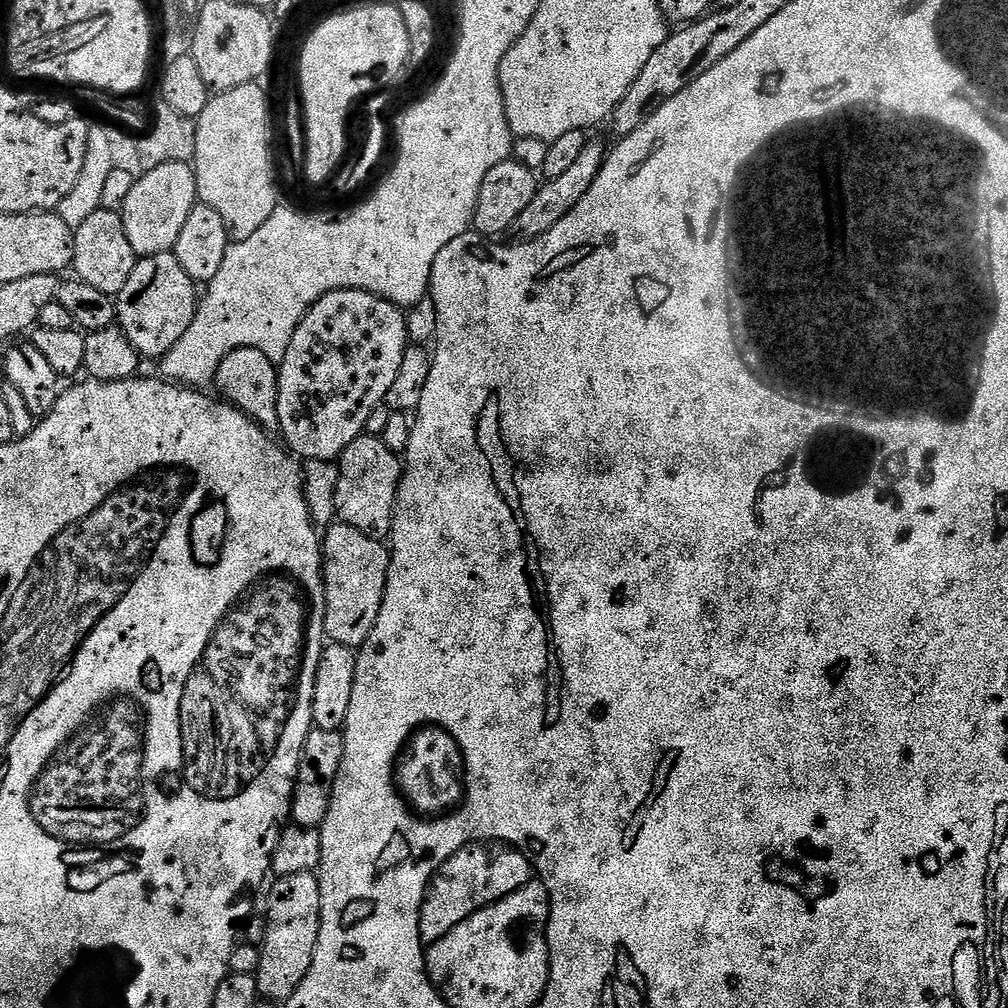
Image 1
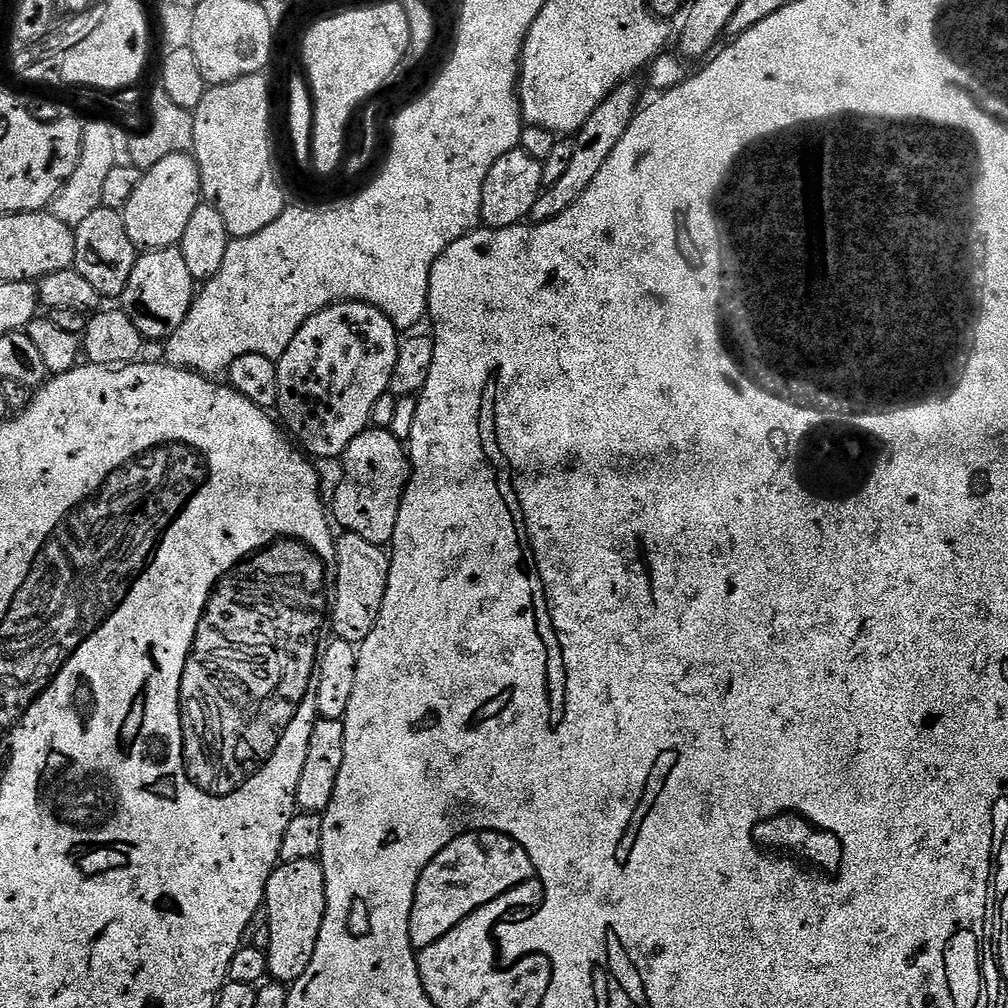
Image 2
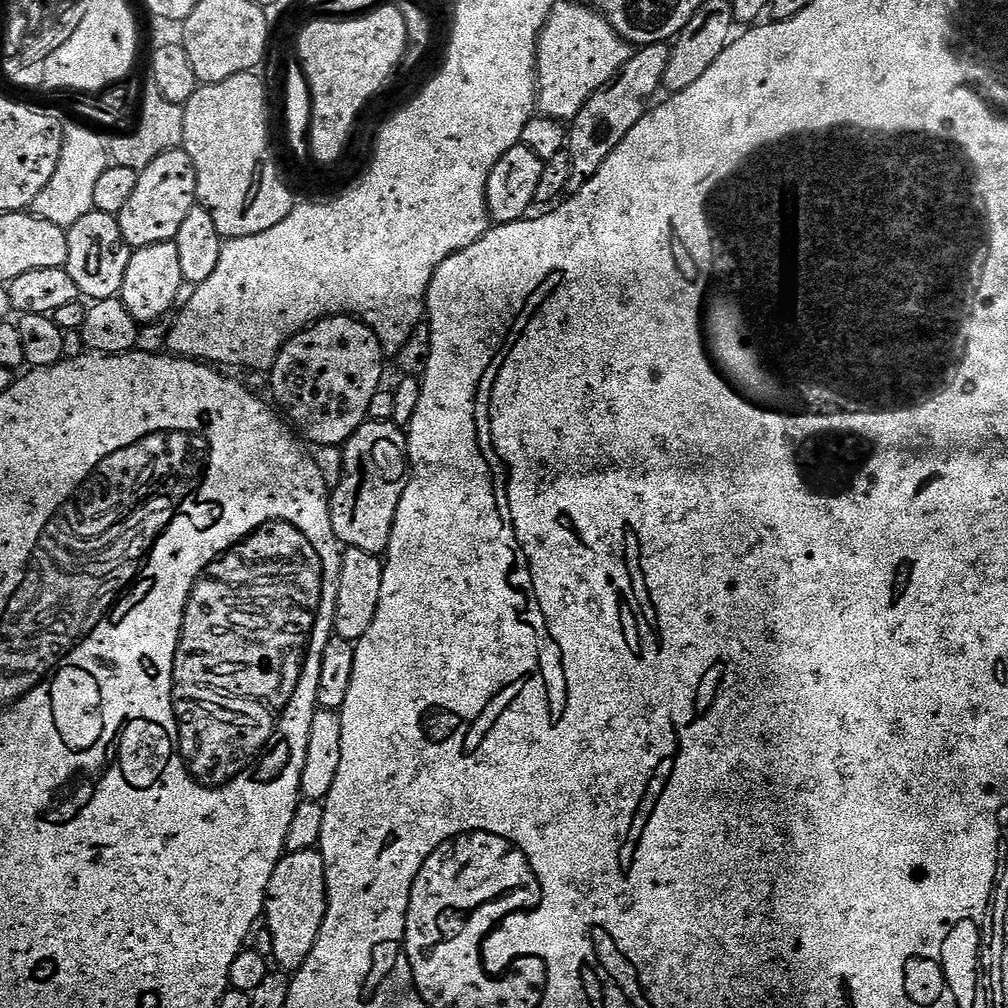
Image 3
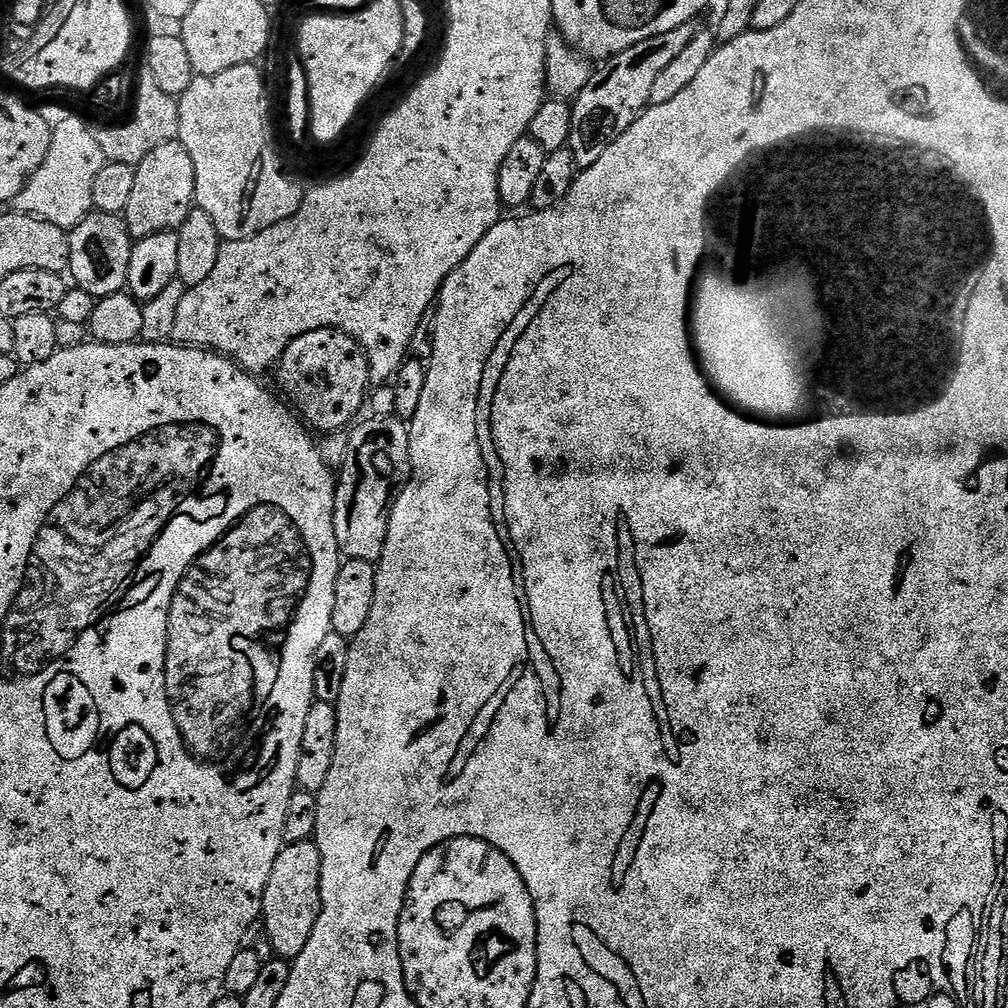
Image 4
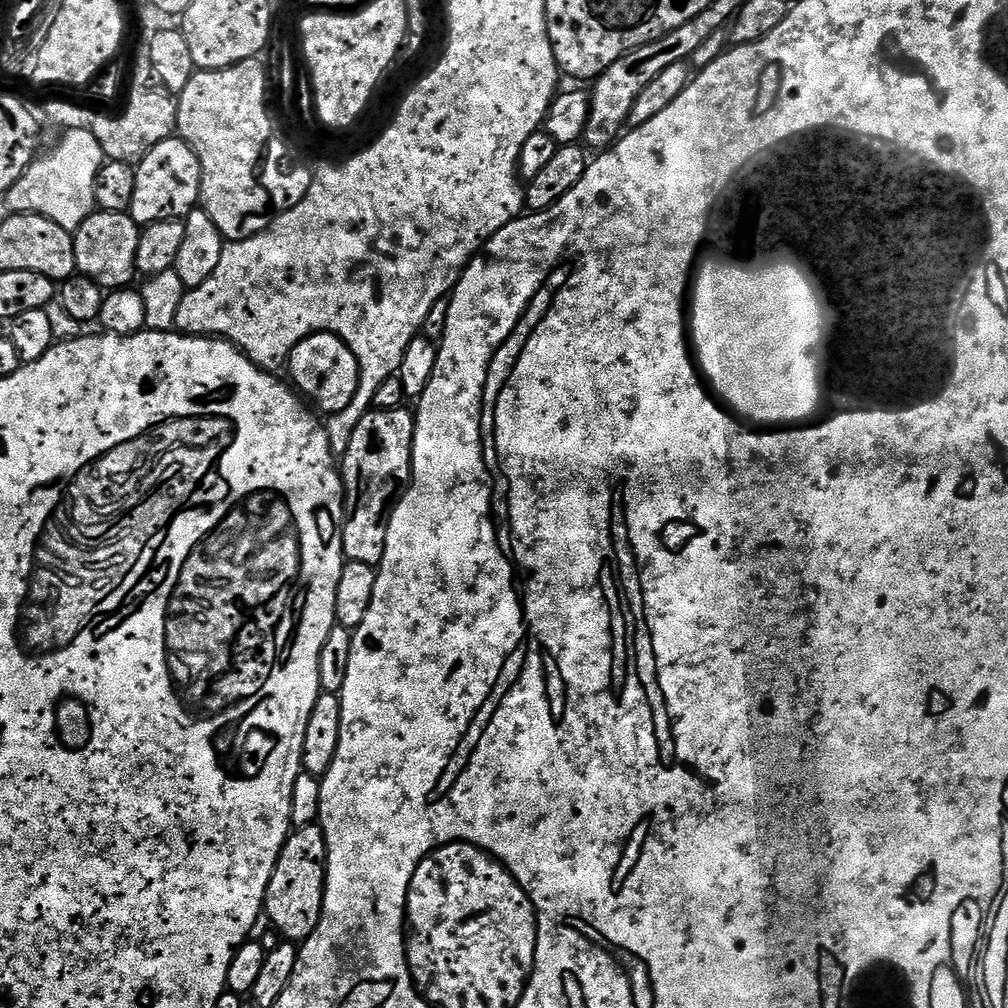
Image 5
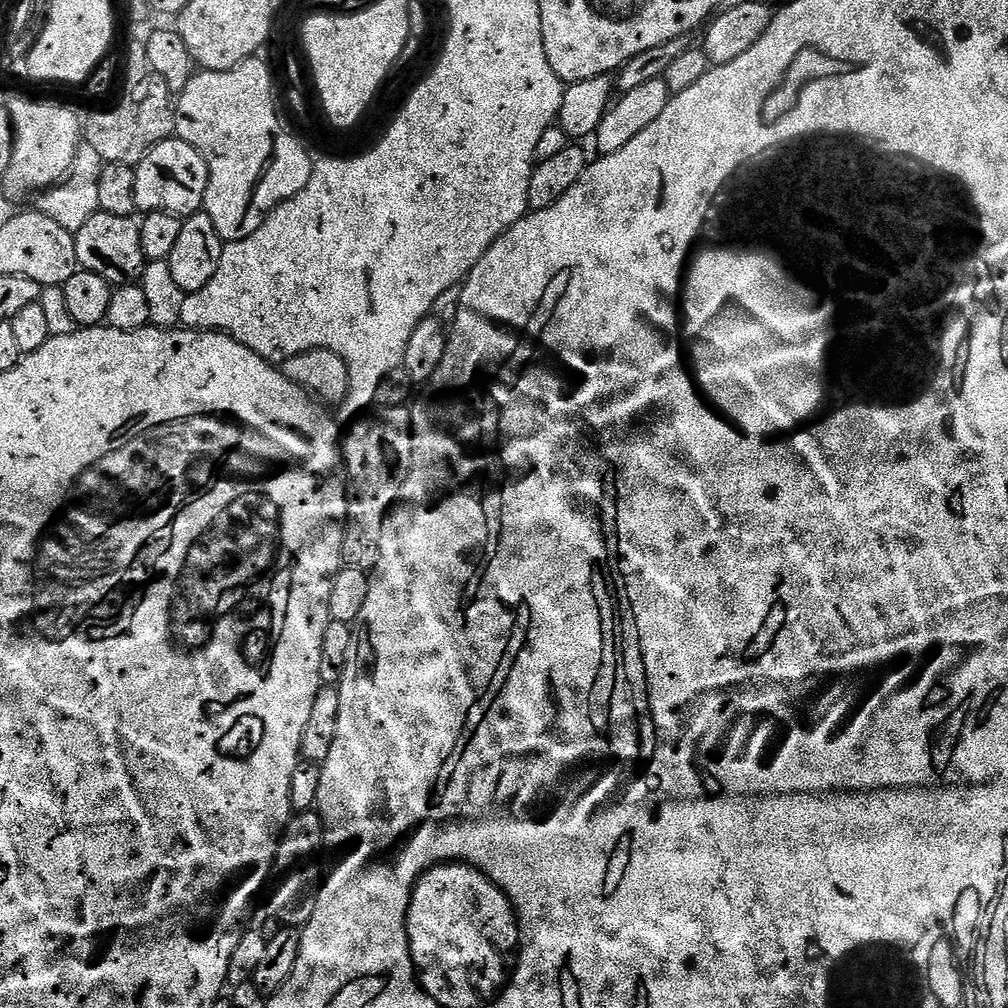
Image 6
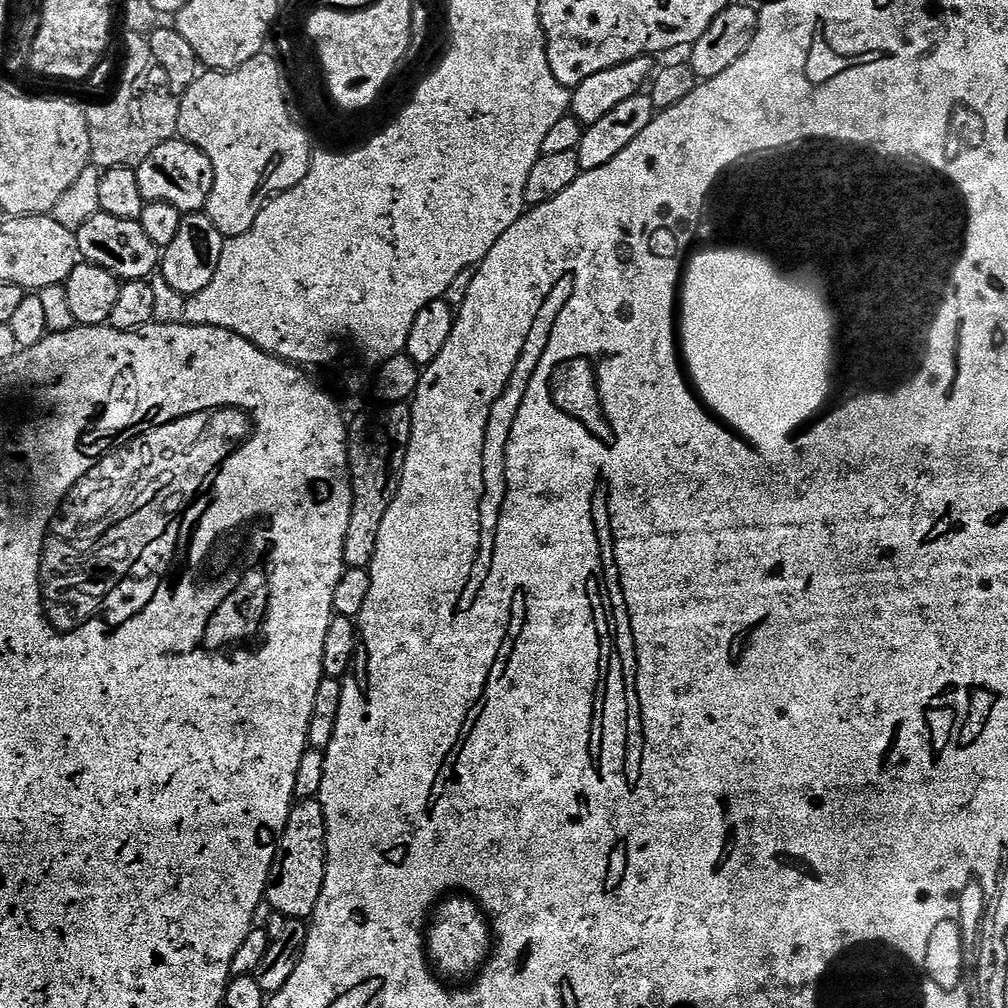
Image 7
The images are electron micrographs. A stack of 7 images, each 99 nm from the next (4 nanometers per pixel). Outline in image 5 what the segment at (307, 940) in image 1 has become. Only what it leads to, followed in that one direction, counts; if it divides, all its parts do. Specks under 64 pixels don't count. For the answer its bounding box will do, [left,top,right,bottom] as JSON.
[264,823,328,942]

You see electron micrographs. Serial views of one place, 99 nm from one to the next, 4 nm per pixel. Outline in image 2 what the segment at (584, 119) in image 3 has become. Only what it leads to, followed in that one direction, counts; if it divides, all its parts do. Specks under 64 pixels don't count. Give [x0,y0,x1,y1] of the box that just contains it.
[531,82,641,221]

